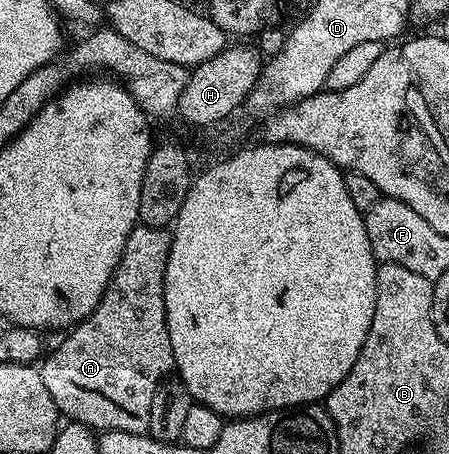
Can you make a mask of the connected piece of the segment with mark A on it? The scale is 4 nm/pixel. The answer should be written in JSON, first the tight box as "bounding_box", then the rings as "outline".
{"bounding_box":[40,225,175,435],"outline":[[[144,225],[133,227],[123,245],[119,265],[105,286],[97,308],[82,323],[72,328],[66,334],[69,336],[50,355],[48,352],[40,360],[43,386],[47,388],[47,393],[51,393],[51,401],[55,401],[58,412],[66,420],[91,427],[97,433],[126,431],[144,435],[148,432],[151,397],[155,397],[155,389],[165,382],[175,367],[165,308],[165,274],[172,240],[173,236],[166,228]]]}

